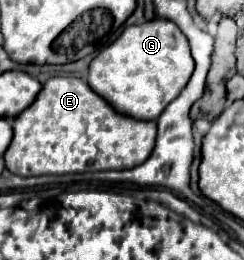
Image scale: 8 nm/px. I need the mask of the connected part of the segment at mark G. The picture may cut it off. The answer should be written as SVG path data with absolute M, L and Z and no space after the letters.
M154 19L142 25L126 27L110 47L100 51L90 63L86 83L120 115L134 119L156 119L186 87L192 71L194 59L184 33L172 21Z

